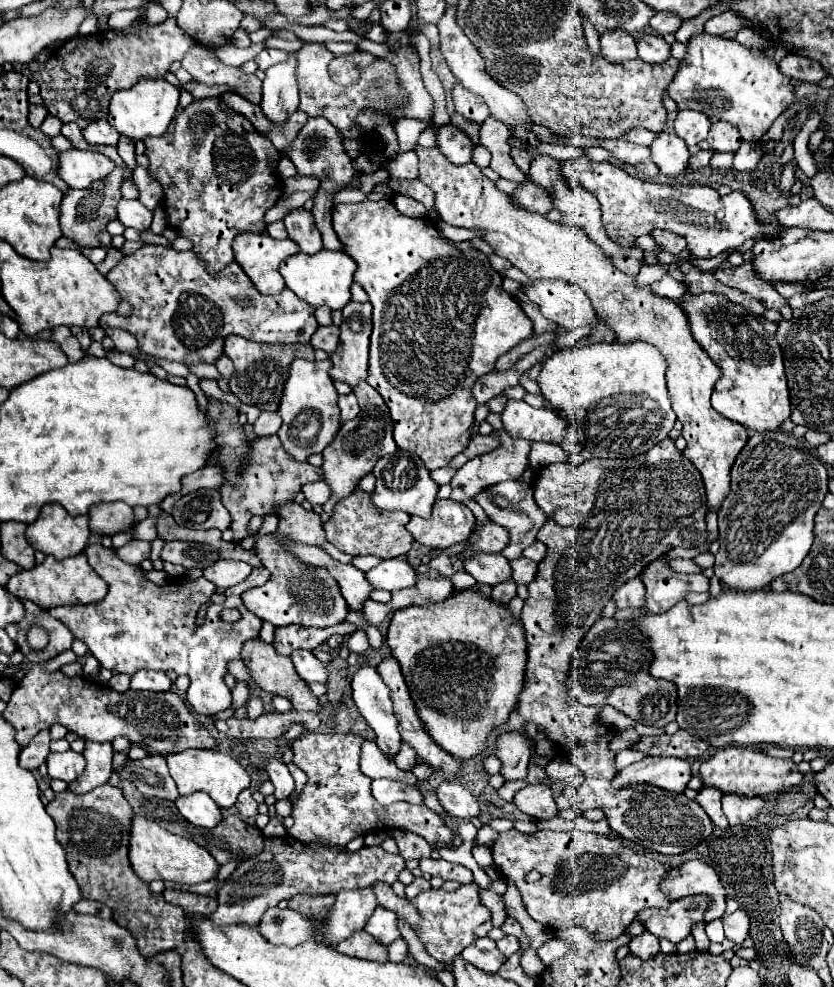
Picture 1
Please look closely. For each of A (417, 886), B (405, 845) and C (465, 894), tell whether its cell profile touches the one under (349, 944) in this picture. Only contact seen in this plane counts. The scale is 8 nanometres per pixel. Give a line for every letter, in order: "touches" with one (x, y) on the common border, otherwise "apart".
A: apart
B: apart
C: apart

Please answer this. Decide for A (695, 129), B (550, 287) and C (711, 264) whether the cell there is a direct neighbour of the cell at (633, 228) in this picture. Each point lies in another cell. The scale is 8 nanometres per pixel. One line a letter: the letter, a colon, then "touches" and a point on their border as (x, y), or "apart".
A: apart
B: apart
C: touches (713, 256)

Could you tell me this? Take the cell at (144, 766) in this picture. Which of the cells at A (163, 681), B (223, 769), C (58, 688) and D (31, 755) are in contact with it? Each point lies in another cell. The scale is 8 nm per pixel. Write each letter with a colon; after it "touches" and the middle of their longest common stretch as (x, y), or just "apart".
A: apart
B: touches (171, 776)
C: touches (158, 753)
D: apart

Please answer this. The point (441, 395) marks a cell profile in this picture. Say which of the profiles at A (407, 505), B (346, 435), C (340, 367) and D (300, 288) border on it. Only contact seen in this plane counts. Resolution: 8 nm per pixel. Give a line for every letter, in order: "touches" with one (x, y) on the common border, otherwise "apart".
A: touches (418, 456)
B: touches (388, 410)
C: touches (369, 339)
D: touches (354, 262)

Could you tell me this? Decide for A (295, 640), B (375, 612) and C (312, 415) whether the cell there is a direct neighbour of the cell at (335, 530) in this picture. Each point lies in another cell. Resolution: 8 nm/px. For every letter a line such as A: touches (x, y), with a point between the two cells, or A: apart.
A: apart
B: apart
C: apart

